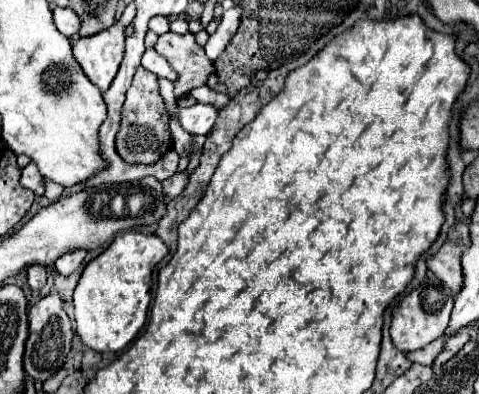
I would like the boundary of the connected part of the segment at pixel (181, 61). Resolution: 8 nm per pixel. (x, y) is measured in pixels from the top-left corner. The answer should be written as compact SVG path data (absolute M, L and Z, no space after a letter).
M166 32L158 36L154 50L178 72L178 82L174 82L174 94L178 98L196 86L204 86L206 78L216 74L214 62L204 54L204 48L196 44L194 34Z

